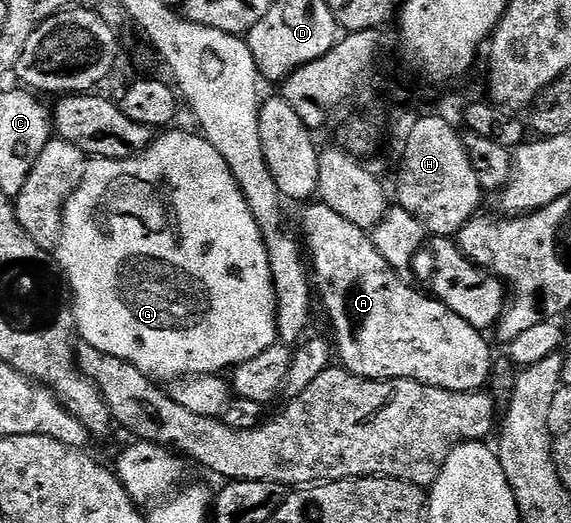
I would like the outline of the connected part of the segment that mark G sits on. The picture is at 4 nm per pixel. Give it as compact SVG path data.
M173 128L168 132L162 133L165 134L162 138L161 135L154 137L150 146L147 147L143 153L134 156L134 158L94 157L92 161L86 165L83 180L78 184L77 191L69 197L65 205L63 224L61 225L61 242L55 251L55 257L57 261L61 263L61 269L64 270L65 277L69 280L71 305L73 307L73 315L77 321L76 333L79 335L80 341L91 344L91 348L99 348L99 352L107 352L111 356L119 356L119 360L127 360L131 364L135 364L135 368L139 368L139 372L143 372L148 378L154 380L162 380L161 378L176 380L195 374L221 374L222 372L229 372L232 371L234 366L251 360L251 356L259 356L259 352L264 352L266 348L271 348L273 343L278 341L275 288L273 287L273 277L271 276L271 264L267 256L265 241L259 232L259 224L255 224L255 216L251 216L251 208L247 204L247 200L243 196L243 192L239 188L235 176L231 176L231 168L227 168L227 160L223 160L223 156L219 156L219 152L215 152L213 145L200 133L194 132L194 134L188 134L185 130L177 129L178 128Z

